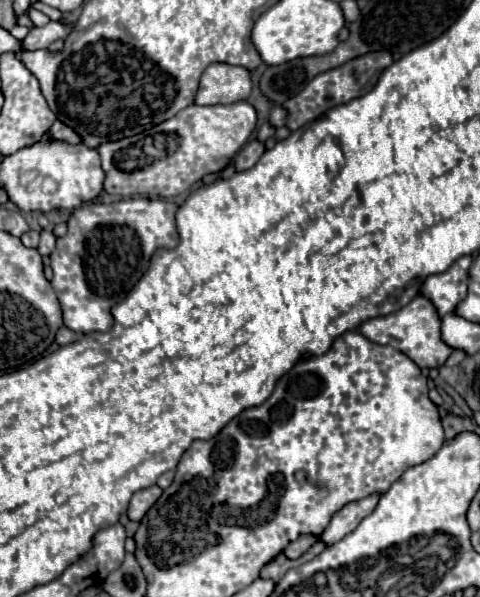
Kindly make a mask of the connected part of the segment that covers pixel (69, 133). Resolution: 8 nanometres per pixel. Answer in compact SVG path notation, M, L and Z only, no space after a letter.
M55 121L55 123L53 123L53 127L49 129L49 135L51 135L51 139L55 139L55 141L65 141L65 143L71 143L71 145L77 145L77 143L81 141L81 137L79 137L71 127L63 125L61 121Z

